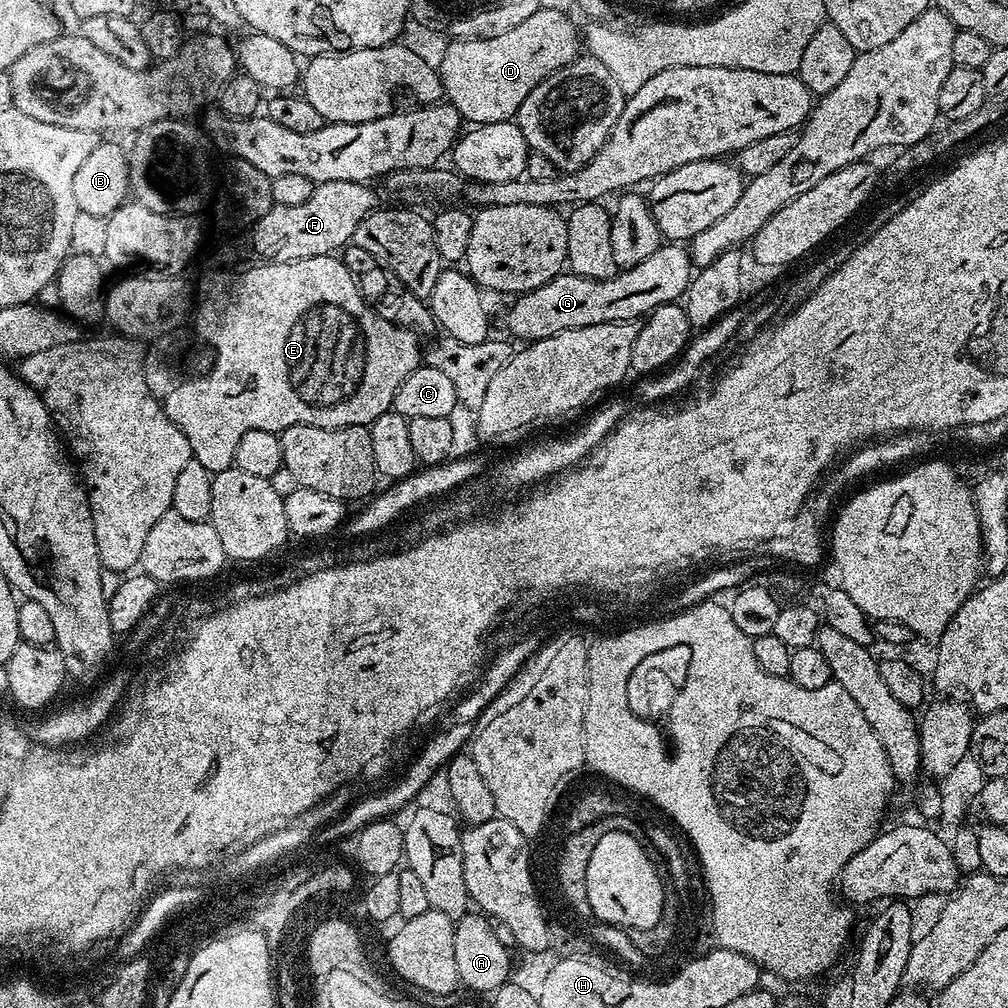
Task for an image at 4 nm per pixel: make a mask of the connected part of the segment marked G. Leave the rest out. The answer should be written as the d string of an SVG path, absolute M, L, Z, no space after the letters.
M664 242L658 250L654 250L654 254L650 254L650 258L646 258L646 262L638 262L632 268L617 271L616 275L608 280L591 280L575 274L561 274L549 284L517 295L513 299L516 301L513 302L512 309L508 312L508 328L518 339L524 340L520 342L531 342L550 338L562 330L574 330L582 326L636 322L659 305L679 301L687 293L688 283L692 281L693 275L694 265L689 249L680 242Z

